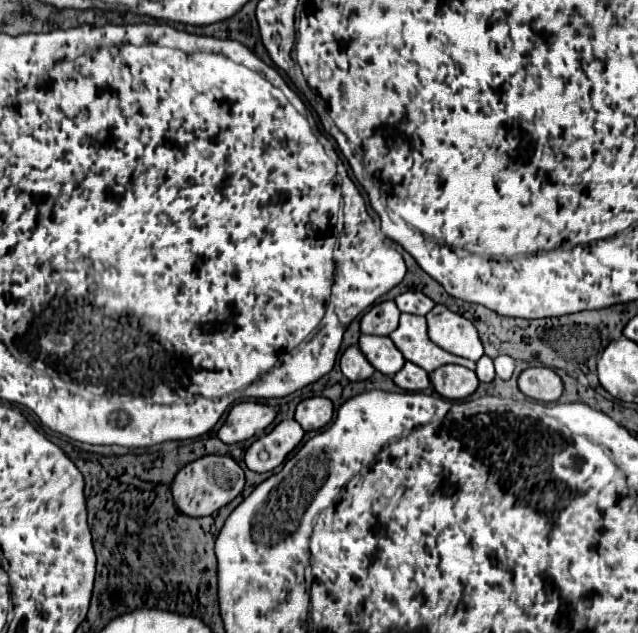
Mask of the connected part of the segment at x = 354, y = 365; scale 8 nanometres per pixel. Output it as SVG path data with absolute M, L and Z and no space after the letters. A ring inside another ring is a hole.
M349 346L341 354L341 372L348 380L367 380L373 376L375 368L369 364L365 354L359 350L359 346Z

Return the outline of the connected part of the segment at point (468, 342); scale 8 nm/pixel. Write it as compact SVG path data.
M435 304L435 308L427 314L427 326L429 338L443 350L469 358L473 362L483 356L483 346L475 326L445 306Z

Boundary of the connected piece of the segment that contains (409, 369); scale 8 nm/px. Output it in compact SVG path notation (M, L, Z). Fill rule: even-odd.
M405 362L405 366L393 376L393 382L407 392L423 392L429 388L427 372L411 362Z

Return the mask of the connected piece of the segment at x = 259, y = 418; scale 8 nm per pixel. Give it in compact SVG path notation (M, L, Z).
M237 402L223 426L219 428L217 436L225 442L225 444L235 444L235 442L243 442L251 436L255 436L257 432L265 430L277 416L277 410L265 402Z

